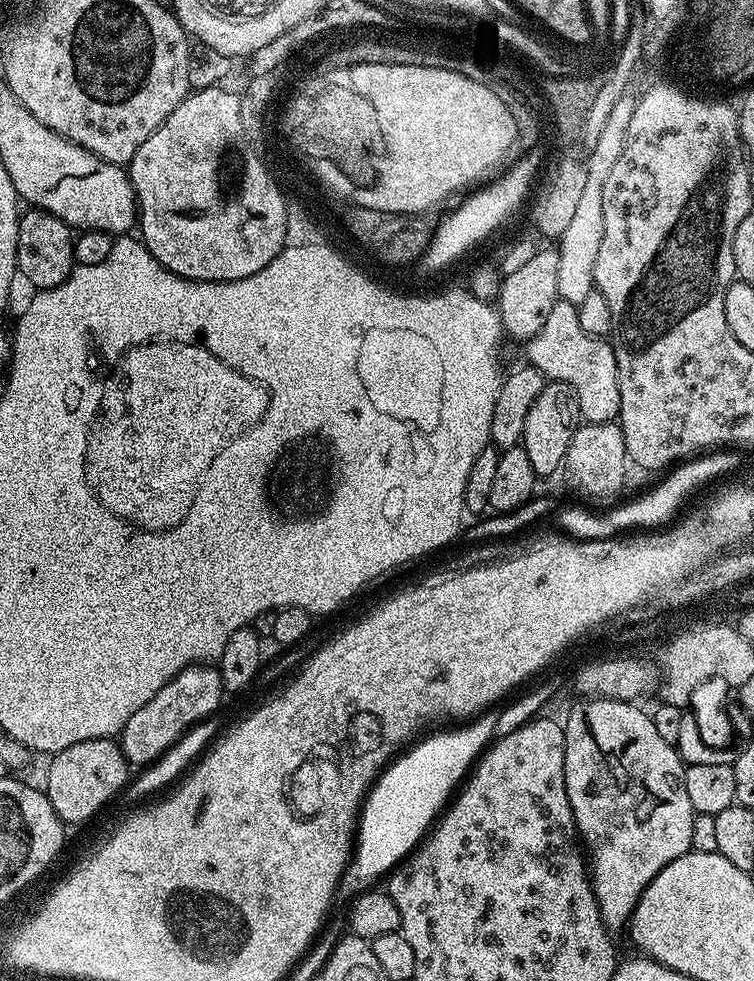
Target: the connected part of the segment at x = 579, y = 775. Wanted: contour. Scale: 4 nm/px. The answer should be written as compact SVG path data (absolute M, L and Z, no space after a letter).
M585 699L584 704L580 704L572 713L568 720L563 721L564 725L564 745L566 746L566 794L570 798L570 810L574 814L577 833L586 849L587 859L590 861L590 879L592 889L596 895L596 901L602 914L602 922L605 928L615 930L615 928L629 927L632 919L632 911L636 908L640 896L650 886L653 878L660 873L663 868L670 866L678 858L682 858L686 853L692 851L692 835L694 834L694 818L697 813L692 811L690 798L686 794L686 782L684 781L684 769L686 767L683 760L680 759L680 753L677 752L675 744L666 742L665 739L657 733L657 727L654 726L651 715L640 709L641 705L636 702L626 700L593 700Z

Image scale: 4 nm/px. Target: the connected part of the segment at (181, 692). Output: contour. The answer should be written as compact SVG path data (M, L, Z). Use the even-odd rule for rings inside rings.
M191 664L183 668L175 678L166 682L142 710L131 716L130 722L120 731L118 743L124 752L129 765L147 766L155 763L168 748L179 742L193 725L215 717L220 703L226 699L224 683L220 677L220 669L208 664Z

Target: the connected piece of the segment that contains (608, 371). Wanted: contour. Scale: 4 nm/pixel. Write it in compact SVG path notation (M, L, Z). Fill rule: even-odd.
M558 299L540 332L523 345L527 363L549 381L561 380L576 392L581 417L590 424L610 424L620 415L618 370L611 343L586 334L578 322L576 305Z

